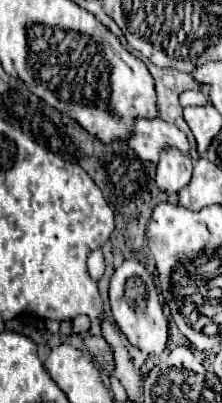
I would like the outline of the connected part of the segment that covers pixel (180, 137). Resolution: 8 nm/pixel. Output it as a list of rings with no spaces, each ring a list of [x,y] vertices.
[[[136,118],[126,144],[148,162],[158,162],[158,154],[164,146],[176,146],[182,152],[188,152],[190,148],[186,136],[162,118]]]

